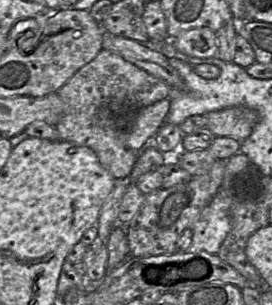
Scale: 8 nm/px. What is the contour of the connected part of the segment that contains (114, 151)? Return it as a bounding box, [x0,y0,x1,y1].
[55,49,169,179]

